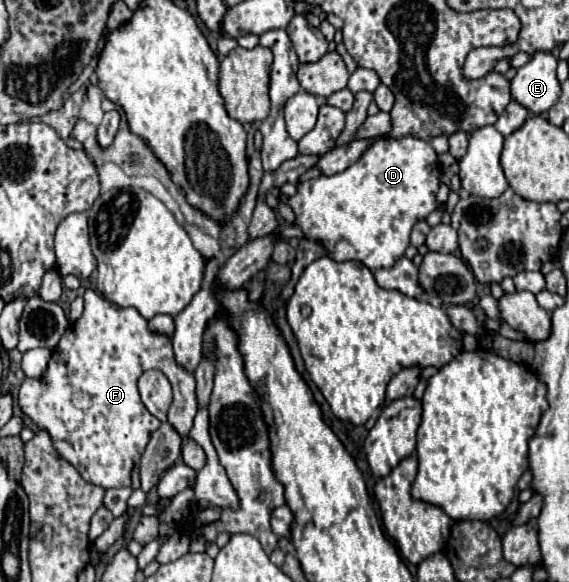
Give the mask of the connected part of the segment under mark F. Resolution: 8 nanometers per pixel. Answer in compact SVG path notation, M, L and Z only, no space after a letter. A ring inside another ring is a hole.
M86 289L82 299L84 299L84 313L80 321L76 321L72 327L66 329L64 337L52 351L52 359L48 363L46 375L42 379L28 379L28 377L24 379L18 401L20 401L22 411L38 425L38 429L46 429L52 435L52 441L60 457L76 465L76 469L86 481L100 485L104 489L130 487L132 467L138 463L140 455L144 453L150 433L162 425L160 419L156 419L140 401L140 393L136 387L138 377L148 369L160 369L168 377L168 381L172 383L172 391L174 391L174 401L172 401L172 407L168 409L168 423L176 427L176 433L180 433L182 437L188 437L194 415L198 411L198 403L194 395L196 381L192 373L176 365L174 353L172 353L172 341L166 335L152 333L148 329L148 321L136 309L132 307L120 309L112 305L108 299L104 299L98 291L92 291L92 289ZM78 391L84 391L90 395L92 399L90 407L82 409L74 405L74 395Z

